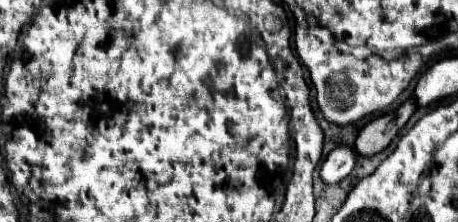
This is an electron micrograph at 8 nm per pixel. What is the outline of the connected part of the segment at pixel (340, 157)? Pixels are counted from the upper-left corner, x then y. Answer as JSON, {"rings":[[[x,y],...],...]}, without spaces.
{"rings":[[[337,146],[321,166],[321,180],[325,184],[335,184],[343,180],[355,168],[355,148],[353,146]]]}

